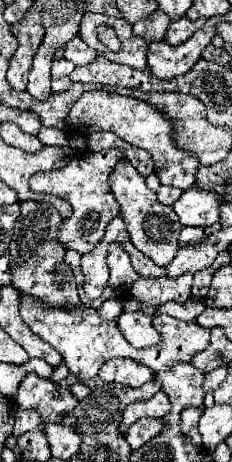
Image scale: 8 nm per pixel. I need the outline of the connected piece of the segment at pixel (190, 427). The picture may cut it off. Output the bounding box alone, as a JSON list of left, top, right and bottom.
[181,406,205,446]

